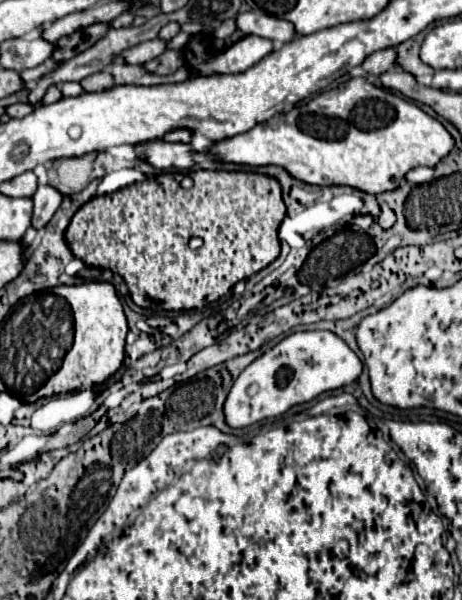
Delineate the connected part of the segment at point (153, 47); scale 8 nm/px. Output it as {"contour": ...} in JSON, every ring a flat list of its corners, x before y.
{"contour":[[151,39,151,41,145,41,145,43,139,43,137,47,131,47,129,51,123,51,121,57,123,61,129,59,131,65,143,65,155,57,159,57,161,53,165,53,167,49,167,41,165,39]]}

